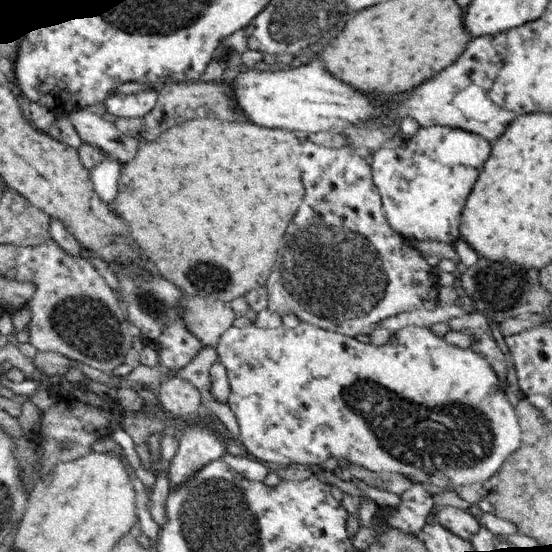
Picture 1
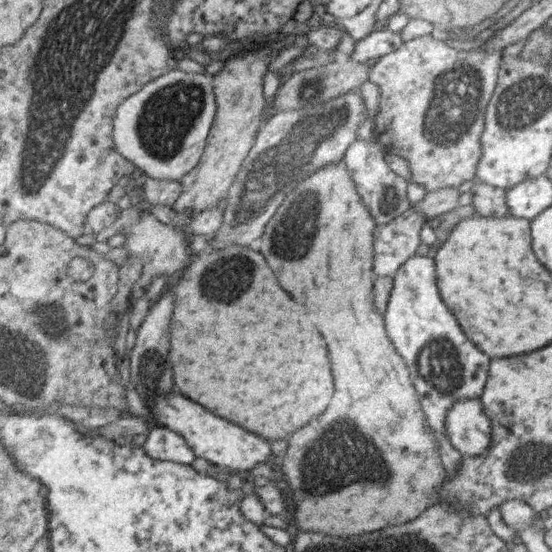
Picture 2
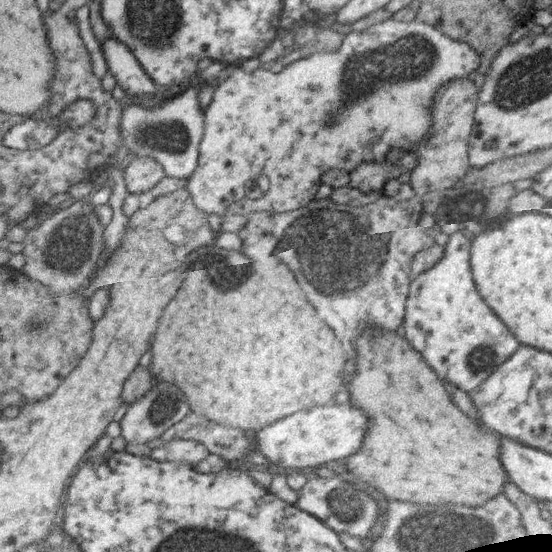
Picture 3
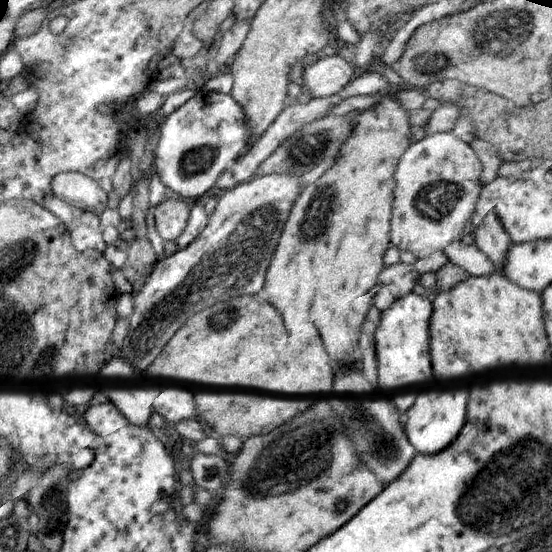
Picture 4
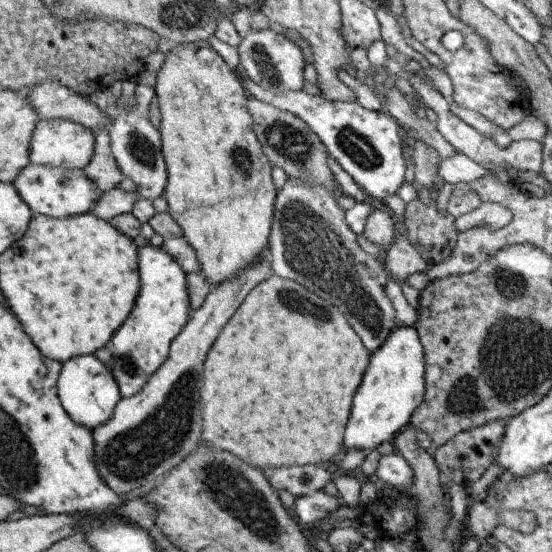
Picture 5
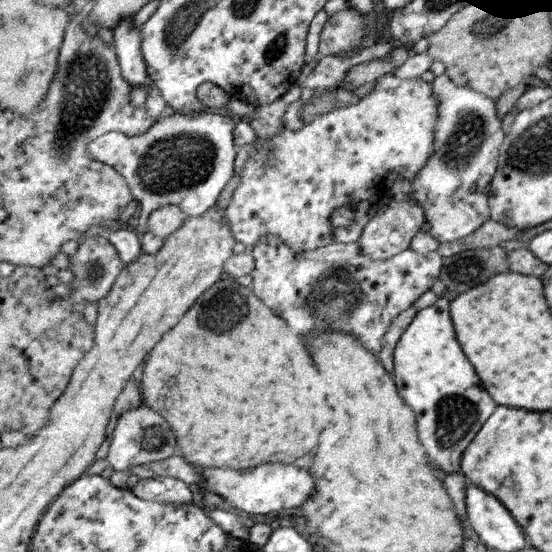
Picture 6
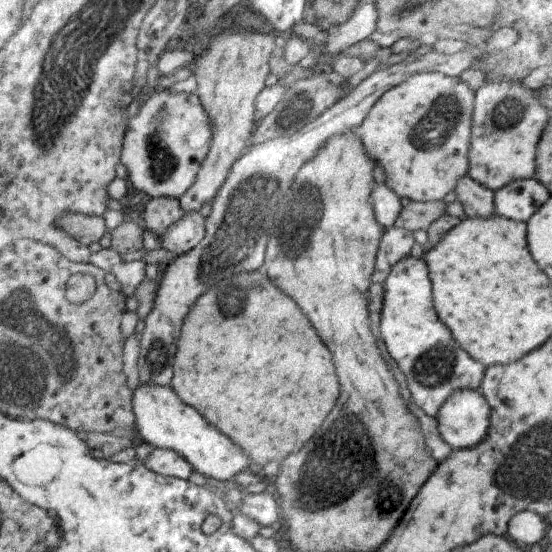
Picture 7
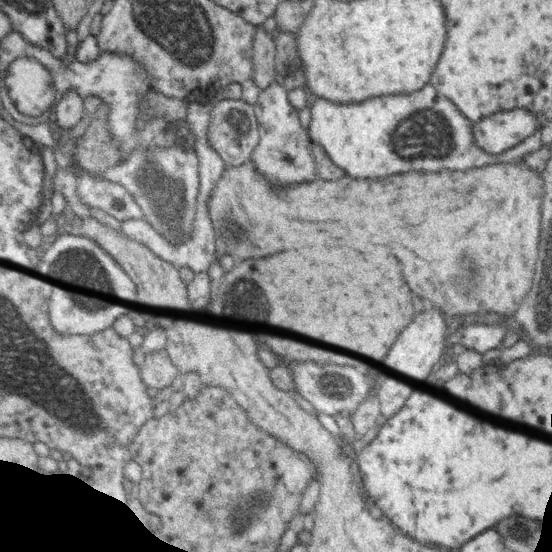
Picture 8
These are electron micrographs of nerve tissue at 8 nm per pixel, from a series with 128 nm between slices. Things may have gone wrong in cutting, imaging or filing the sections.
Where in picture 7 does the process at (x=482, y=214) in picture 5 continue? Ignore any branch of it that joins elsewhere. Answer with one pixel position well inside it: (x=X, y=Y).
(x=89, y=229)

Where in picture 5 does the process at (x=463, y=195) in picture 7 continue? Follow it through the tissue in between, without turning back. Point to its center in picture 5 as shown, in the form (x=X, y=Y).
(x=100, y=169)

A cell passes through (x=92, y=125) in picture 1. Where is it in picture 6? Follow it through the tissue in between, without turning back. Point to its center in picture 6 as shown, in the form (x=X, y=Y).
(x=142, y=436)

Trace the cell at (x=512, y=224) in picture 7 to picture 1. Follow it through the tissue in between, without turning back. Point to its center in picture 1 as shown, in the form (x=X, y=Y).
(x=529, y=191)

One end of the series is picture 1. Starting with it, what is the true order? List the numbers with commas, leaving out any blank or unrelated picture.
1, 3, 6, 8, 2, 7, 4, 5

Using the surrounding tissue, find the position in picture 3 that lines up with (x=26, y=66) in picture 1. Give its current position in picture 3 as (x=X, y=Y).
(x=84, y=513)

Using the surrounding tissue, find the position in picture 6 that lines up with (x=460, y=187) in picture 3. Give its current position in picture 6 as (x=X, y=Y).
(x=477, y=244)

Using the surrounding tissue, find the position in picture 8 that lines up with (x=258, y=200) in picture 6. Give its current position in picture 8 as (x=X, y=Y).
(x=153, y=230)

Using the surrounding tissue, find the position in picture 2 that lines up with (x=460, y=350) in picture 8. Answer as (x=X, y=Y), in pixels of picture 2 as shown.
(x=269, y=488)

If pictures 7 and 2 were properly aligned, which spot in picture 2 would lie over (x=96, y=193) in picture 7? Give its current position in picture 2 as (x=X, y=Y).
(x=100, y=177)

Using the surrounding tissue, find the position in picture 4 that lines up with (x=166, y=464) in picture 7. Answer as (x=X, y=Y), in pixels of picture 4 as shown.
(x=113, y=419)

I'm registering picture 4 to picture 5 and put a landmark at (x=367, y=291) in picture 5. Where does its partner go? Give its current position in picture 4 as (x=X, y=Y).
(x=172, y=295)

